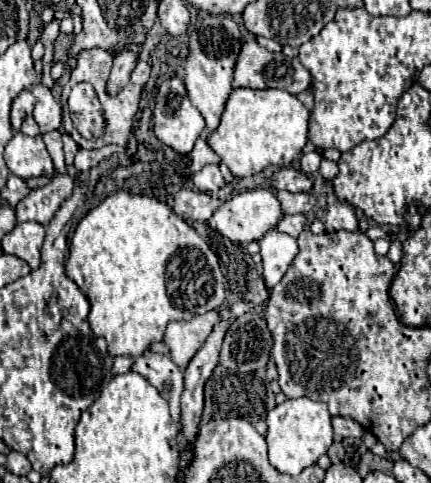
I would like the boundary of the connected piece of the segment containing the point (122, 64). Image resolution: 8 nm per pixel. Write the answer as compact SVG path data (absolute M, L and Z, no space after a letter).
M120 51L120 55L114 57L114 67L110 73L110 83L108 83L110 93L118 93L128 83L130 73L136 67L136 61L138 61L136 51Z

